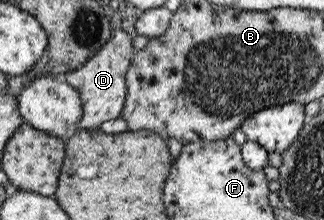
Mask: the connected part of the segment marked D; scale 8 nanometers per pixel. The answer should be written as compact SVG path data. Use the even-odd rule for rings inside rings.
M112 30L110 39L94 55L61 76L63 81L78 92L81 99L82 116L76 124L78 131L98 128L100 123L120 117L125 100L125 73L133 53L131 38L122 31Z

